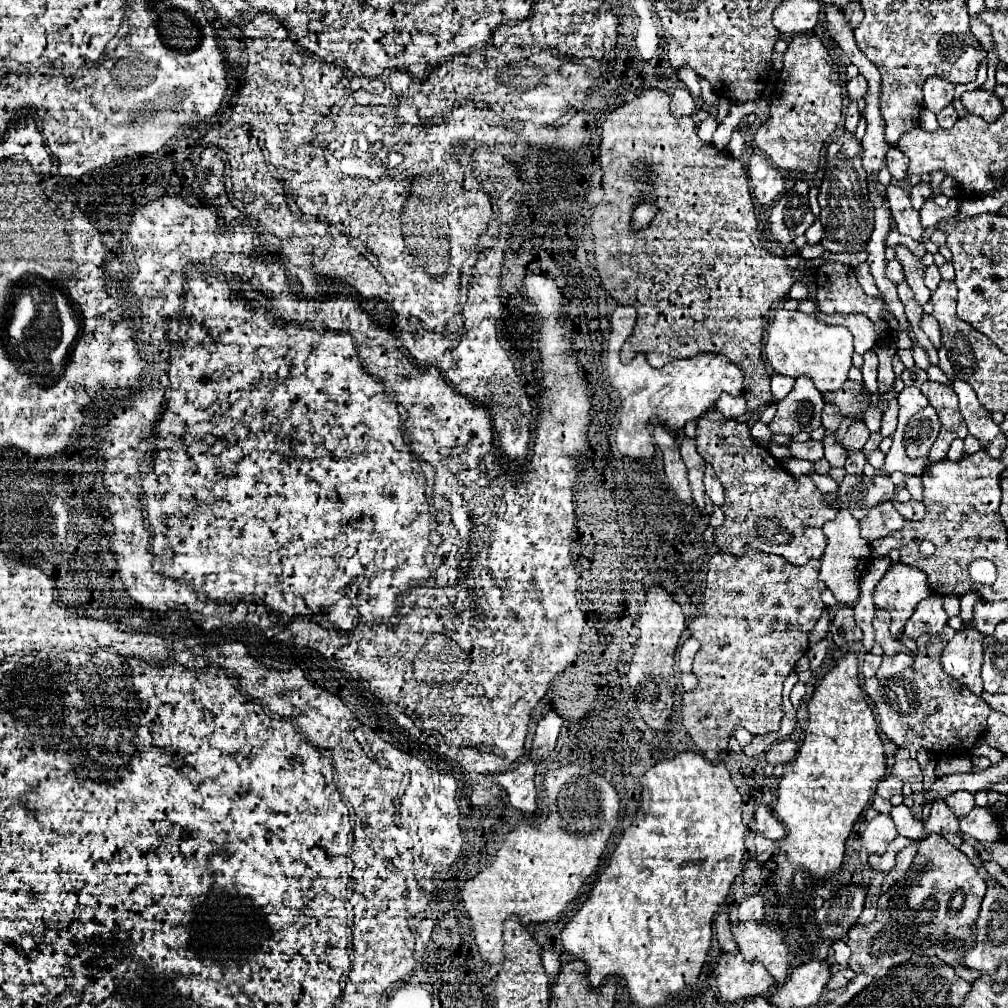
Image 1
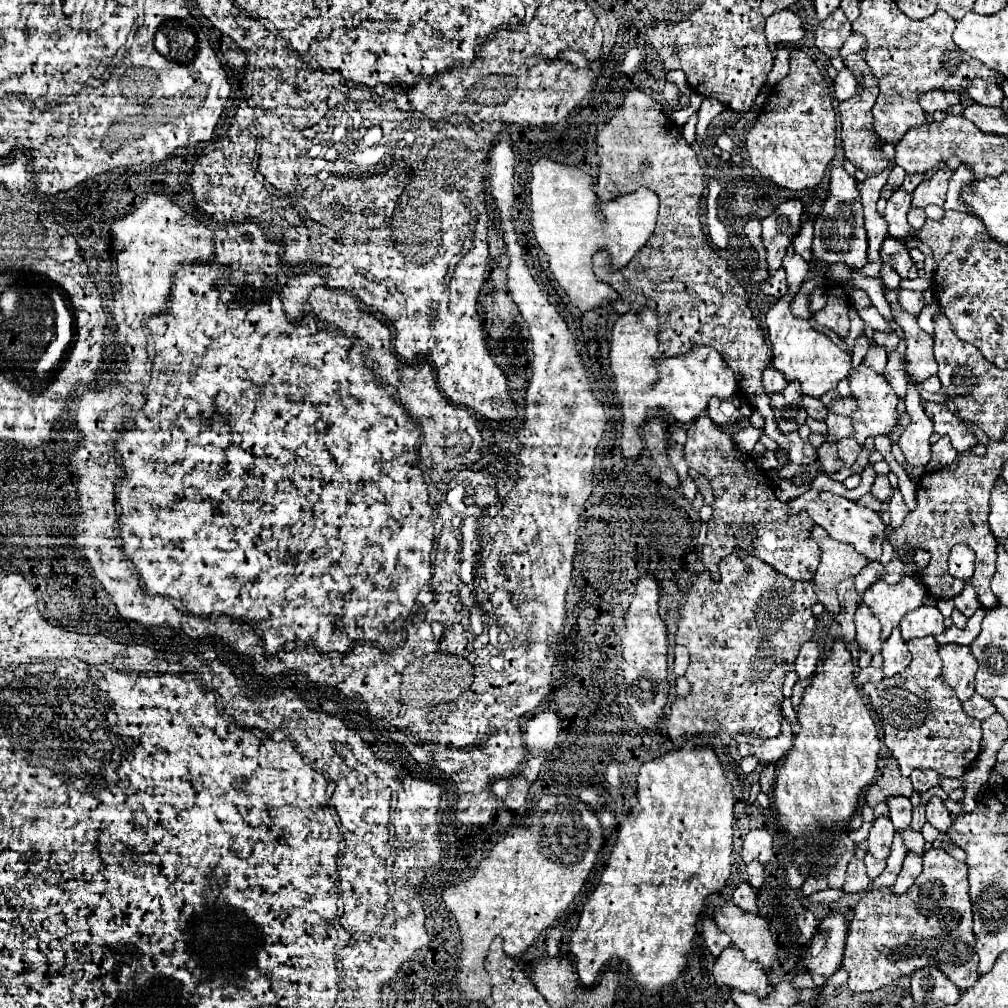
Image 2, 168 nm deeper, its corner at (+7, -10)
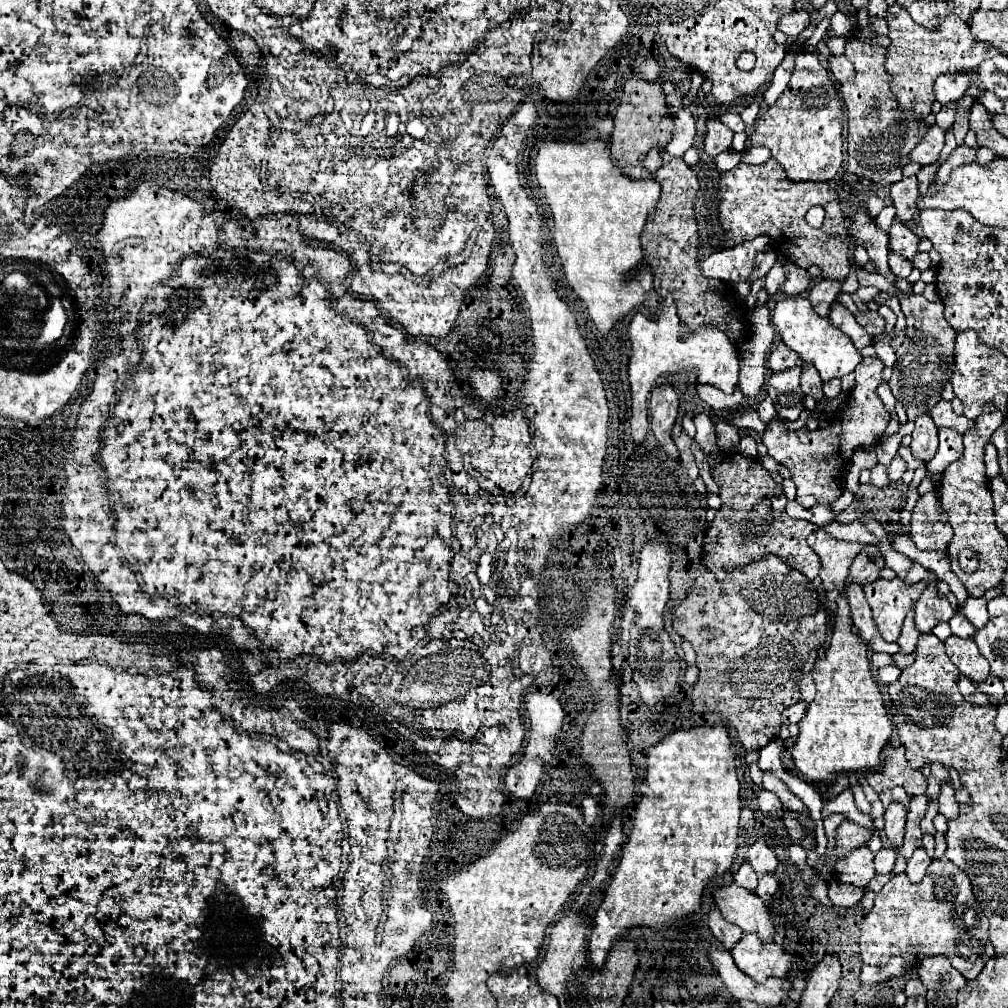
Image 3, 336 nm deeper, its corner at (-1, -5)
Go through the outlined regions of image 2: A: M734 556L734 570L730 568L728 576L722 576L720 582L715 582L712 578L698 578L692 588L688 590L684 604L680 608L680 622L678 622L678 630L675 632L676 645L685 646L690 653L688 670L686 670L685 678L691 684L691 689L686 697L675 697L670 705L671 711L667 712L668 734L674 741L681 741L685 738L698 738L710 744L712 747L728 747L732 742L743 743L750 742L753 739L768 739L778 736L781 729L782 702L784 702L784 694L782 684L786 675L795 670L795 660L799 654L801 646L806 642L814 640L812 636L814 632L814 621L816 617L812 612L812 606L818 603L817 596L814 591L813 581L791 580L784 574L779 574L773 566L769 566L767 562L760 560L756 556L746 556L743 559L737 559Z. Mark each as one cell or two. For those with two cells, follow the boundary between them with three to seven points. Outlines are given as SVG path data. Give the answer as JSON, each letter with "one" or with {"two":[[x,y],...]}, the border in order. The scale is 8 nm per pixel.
{"A":"one"}

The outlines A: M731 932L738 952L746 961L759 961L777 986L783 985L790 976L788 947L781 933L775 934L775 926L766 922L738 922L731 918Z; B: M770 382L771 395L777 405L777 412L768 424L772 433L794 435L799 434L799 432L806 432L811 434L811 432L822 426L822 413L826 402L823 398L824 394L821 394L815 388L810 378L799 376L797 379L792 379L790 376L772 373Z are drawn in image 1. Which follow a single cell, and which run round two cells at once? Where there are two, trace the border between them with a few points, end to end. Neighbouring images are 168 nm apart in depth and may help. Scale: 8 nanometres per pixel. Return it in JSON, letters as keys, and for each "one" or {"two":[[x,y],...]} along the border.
{"A":"one","B":{"two":[[795,379],[792,388],[776,403]]}}

